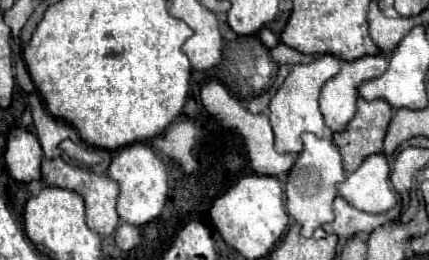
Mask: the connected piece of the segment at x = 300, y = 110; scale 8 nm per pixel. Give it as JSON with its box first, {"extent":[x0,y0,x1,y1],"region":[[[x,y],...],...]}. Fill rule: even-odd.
{"extent":[269,54,341,154],"region":[[[323,54],[315,58],[311,64],[295,64],[291,68],[283,86],[277,90],[277,94],[271,98],[269,104],[269,118],[275,134],[277,152],[299,154],[303,150],[303,142],[301,142],[303,132],[313,132],[319,138],[325,134],[325,122],[317,104],[319,90],[329,78],[333,78],[339,72],[339,68],[341,68],[341,60],[331,54]]]}

